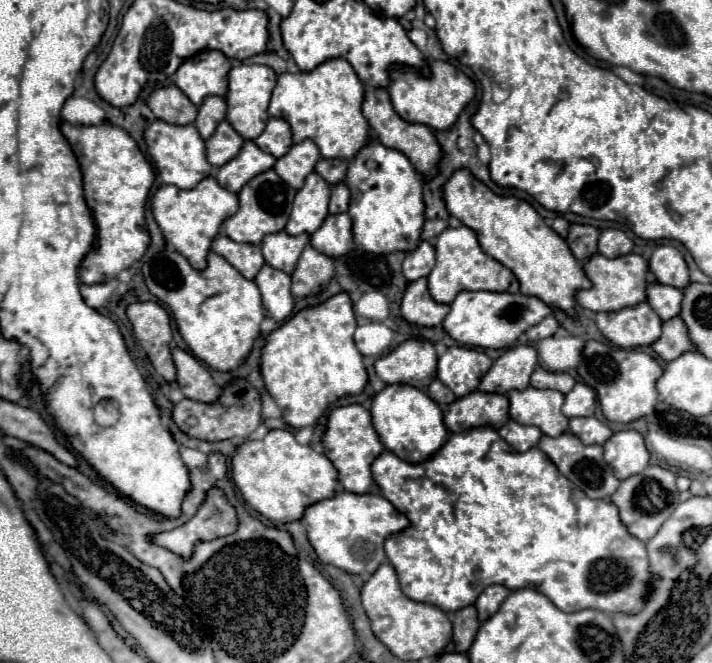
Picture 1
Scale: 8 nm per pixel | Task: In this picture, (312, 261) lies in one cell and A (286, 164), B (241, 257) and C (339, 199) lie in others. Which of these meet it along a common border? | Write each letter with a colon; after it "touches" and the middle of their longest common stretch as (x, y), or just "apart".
A: apart
B: apart
C: apart

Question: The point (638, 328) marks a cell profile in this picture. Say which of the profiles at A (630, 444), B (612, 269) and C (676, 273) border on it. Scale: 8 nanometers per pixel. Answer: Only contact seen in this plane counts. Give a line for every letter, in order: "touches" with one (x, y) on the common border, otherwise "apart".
A: apart
B: touches (619, 308)
C: apart

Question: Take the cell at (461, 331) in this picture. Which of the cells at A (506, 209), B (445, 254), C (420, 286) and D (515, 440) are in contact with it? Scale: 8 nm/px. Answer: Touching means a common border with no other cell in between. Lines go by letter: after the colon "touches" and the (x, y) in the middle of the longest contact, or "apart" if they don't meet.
A: touches (539, 298)
B: touches (477, 290)
C: touches (445, 315)
D: apart

